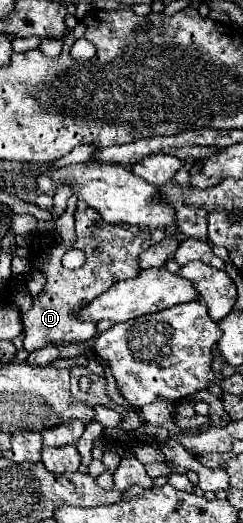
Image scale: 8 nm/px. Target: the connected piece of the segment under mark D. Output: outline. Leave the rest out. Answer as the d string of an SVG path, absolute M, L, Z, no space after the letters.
M84 201L78 203L78 216L75 221L75 230L78 233L78 249L82 249L86 253L86 263L76 269L70 271L62 265L62 255L66 253L66 245L58 239L46 241L38 239L36 245L36 253L38 259L42 261L40 273L46 277L46 285L40 291L40 295L34 297L32 307L28 311L20 313L20 321L24 327L24 349L28 353L52 345L52 343L86 343L88 339L92 339L96 335L96 325L94 323L80 323L74 319L74 313L84 307L86 303L90 303L94 297L102 295L104 291L108 291L112 287L112 283L120 281L120 279L130 279L138 275L138 255L148 249L152 243L158 243L166 237L164 229L156 229L150 233L148 239L136 237L132 241L124 241L124 239L116 239L112 237L110 229L112 225L102 221L102 217L98 217L98 211L90 209Z

